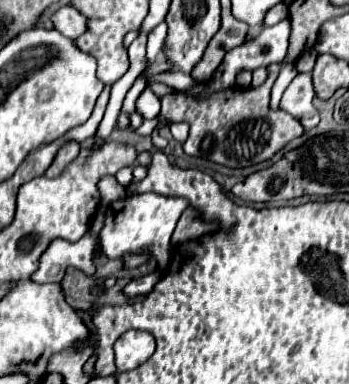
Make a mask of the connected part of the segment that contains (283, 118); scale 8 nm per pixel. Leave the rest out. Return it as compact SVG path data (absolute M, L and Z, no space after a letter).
M280 64L269 65L268 79L252 91L230 87L222 93L210 95L208 99L196 99L196 95L204 89L204 85L198 85L176 95L166 95L160 99L160 115L162 119L168 119L172 123L186 121L190 125L190 135L184 143L186 155L206 157L226 167L248 167L254 163L262 163L270 159L278 149L282 149L288 141L304 133L304 127L298 119L282 111L272 111L268 107L271 89L280 69Z

